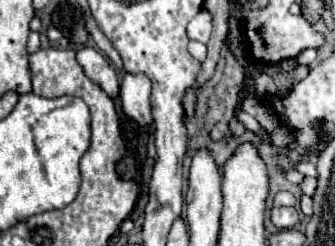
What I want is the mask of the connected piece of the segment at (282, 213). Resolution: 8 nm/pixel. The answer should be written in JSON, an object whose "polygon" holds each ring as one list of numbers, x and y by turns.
{"polygon":[[278,207,278,209,272,209,272,223,278,229,290,229,298,221,300,221,300,215,298,215,298,211,294,207]]}

